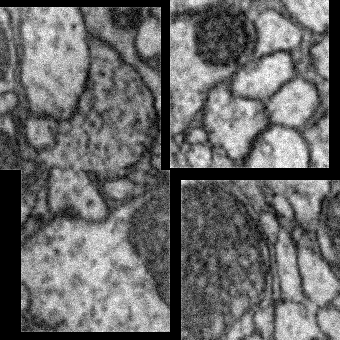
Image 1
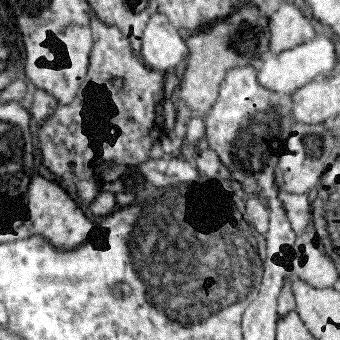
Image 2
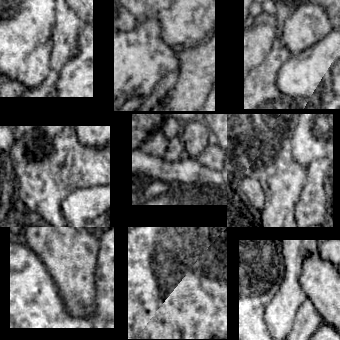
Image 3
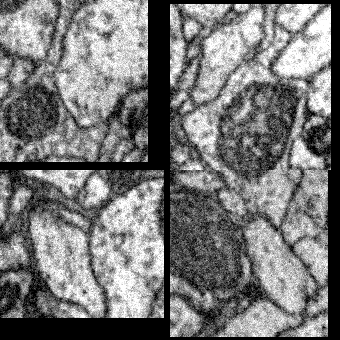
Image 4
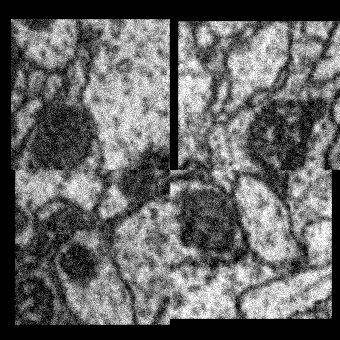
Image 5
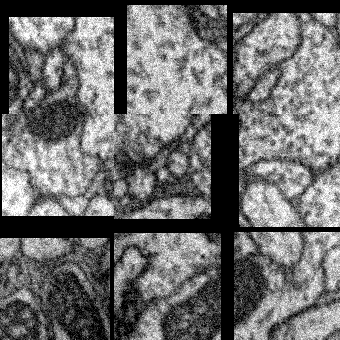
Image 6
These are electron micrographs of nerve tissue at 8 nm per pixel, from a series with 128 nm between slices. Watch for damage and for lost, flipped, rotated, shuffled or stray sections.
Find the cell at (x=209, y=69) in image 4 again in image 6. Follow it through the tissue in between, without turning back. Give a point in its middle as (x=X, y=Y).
(x=275, y=40)

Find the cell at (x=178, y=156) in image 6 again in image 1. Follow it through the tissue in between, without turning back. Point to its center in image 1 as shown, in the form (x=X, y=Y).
(x=200, y=156)

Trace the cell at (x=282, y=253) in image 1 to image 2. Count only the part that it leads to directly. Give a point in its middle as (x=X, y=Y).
(x=286, y=302)

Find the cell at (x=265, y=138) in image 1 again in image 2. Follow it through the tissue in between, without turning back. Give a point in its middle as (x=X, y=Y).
(x=308, y=152)

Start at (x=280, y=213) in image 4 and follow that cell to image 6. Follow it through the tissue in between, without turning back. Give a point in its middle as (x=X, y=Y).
(x=303, y=118)

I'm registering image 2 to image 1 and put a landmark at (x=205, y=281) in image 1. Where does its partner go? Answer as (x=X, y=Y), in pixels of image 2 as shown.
(x=194, y=272)

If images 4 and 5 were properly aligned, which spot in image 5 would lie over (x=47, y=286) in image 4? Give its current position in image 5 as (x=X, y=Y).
(x=68, y=293)

